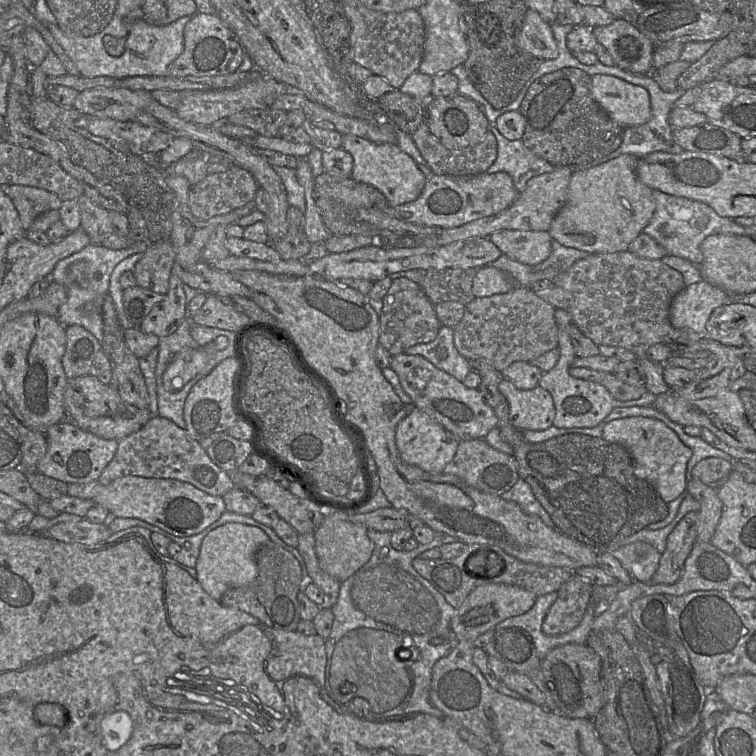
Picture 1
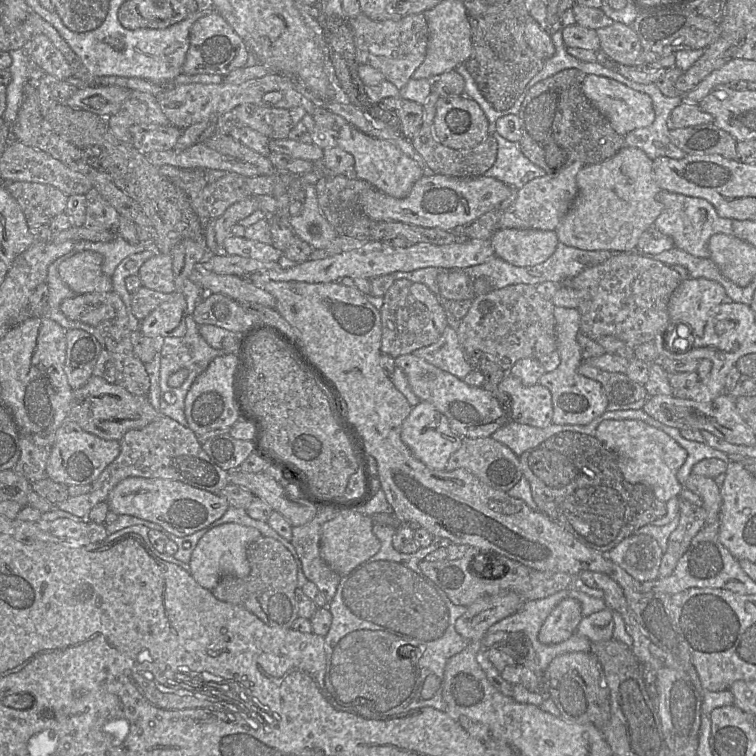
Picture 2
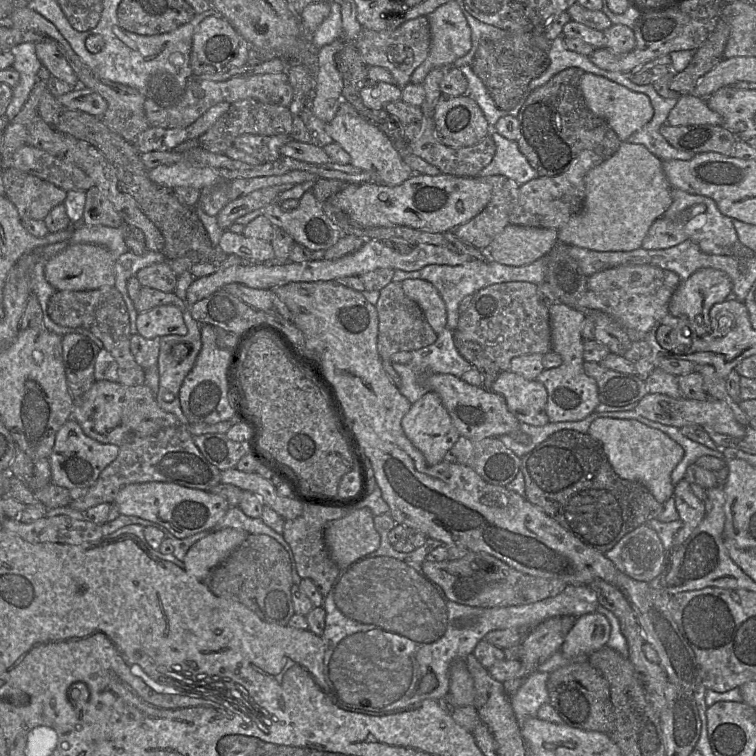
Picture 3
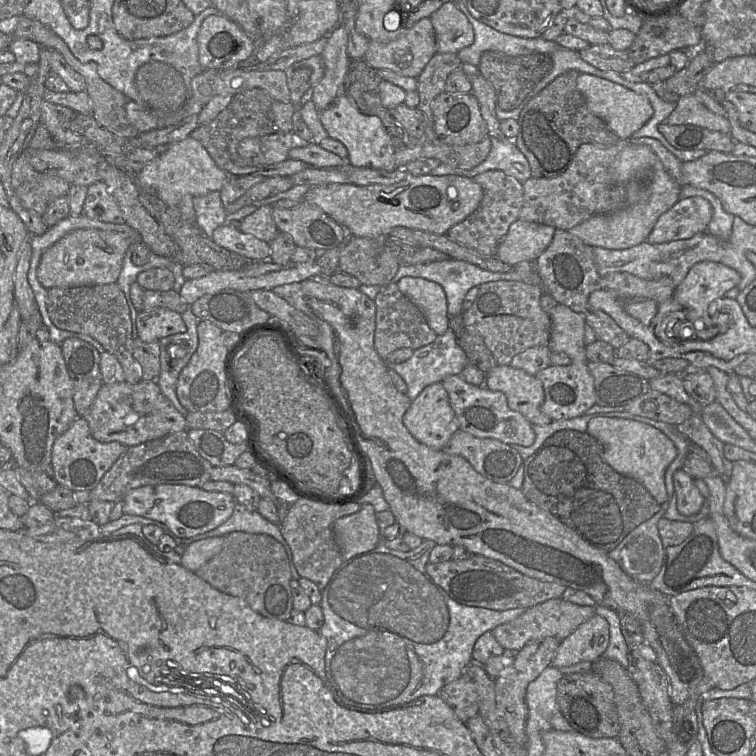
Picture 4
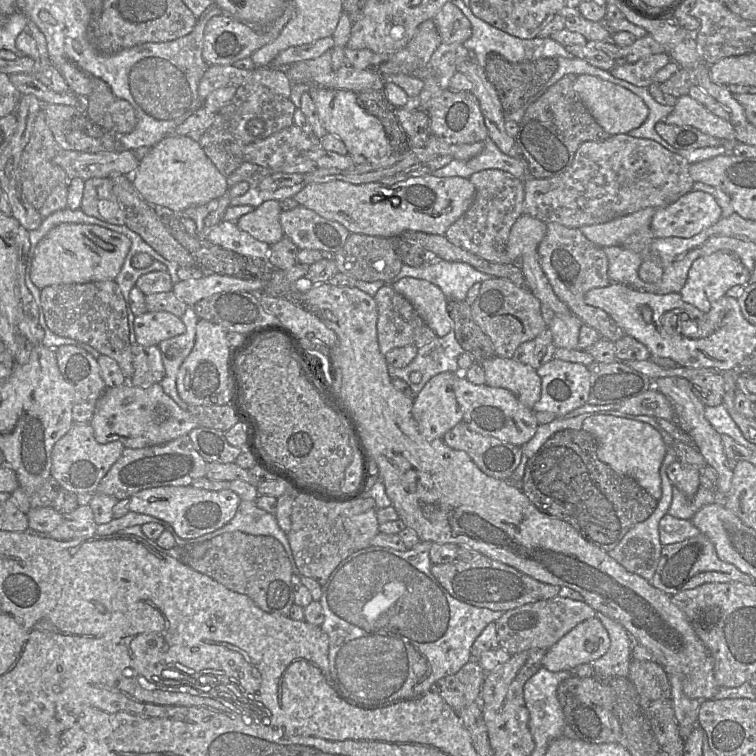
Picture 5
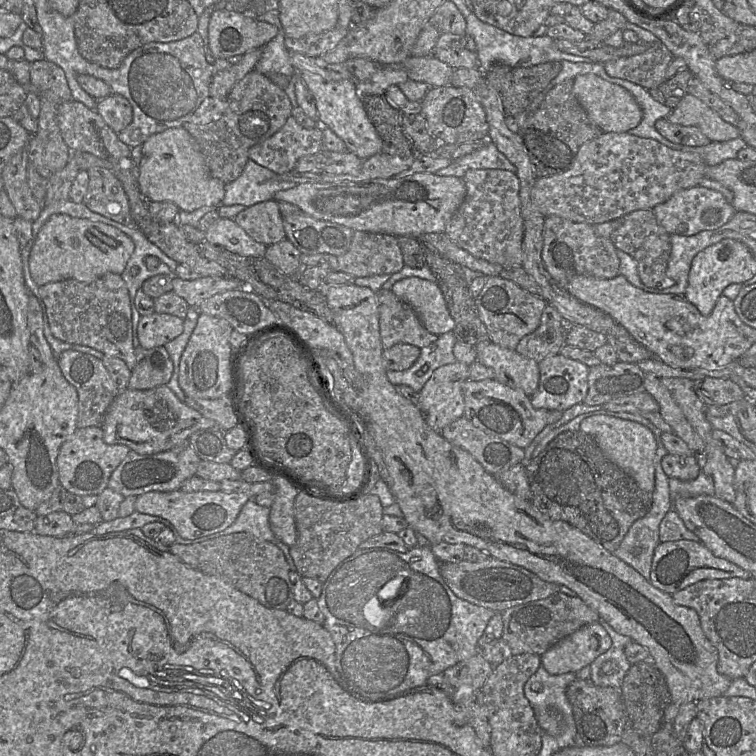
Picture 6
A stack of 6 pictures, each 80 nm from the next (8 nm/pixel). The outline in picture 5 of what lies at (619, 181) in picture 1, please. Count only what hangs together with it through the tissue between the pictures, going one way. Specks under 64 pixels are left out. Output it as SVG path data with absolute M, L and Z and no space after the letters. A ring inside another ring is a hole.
M647 207L611 221L580 227L591 242L600 247L621 246L628 236L643 226L650 226L657 208Z

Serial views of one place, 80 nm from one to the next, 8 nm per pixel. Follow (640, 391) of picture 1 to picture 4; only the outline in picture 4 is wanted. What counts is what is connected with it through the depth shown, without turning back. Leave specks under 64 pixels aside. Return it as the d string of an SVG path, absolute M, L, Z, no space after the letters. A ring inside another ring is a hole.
M589 362L598 406L623 406L650 390L649 381L612 364Z

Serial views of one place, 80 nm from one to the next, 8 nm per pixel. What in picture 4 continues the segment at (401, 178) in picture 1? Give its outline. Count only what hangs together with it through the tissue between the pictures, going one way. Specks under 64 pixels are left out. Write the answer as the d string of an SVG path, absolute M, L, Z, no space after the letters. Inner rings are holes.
M345 93L338 96L330 107L320 112L320 119L329 137L341 142L346 147L348 162L352 166L386 171L396 169L396 148L393 146L382 121L377 116L363 114Z

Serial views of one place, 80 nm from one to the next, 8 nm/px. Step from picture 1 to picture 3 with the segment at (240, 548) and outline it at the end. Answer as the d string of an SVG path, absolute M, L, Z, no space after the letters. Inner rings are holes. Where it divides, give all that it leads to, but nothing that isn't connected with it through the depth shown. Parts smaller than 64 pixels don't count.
M224 528L195 542L184 558L184 570L197 580L205 580L250 533L239 528Z

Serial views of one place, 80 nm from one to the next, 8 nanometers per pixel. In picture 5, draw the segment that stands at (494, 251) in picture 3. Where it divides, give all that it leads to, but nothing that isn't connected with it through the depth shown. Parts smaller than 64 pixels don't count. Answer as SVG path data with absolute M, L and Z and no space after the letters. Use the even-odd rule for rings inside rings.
M522 214L512 226L506 243L506 253L518 262L525 253L537 251L547 232L547 223L528 214Z

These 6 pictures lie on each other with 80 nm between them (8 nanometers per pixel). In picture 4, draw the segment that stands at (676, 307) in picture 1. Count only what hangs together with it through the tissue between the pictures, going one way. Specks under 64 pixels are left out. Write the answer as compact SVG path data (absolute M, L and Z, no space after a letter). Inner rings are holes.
M702 261L693 265L689 270L686 278L676 287L673 297L686 310L685 313L684 311L682 312L683 314L686 315L687 321L693 324L695 334L697 334L696 336L697 340L707 341L714 338L717 334L719 334L718 324L717 327L713 326L712 317L708 313L708 307L710 303L713 302L714 300L725 297L726 292L738 286L740 281L741 275L736 270L722 263L712 261Z

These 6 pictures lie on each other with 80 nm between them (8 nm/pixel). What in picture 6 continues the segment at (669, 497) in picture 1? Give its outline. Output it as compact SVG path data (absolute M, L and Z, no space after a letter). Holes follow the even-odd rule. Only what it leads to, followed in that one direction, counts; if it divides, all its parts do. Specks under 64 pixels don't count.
M593 415L581 422L580 430L592 436L606 458L630 475L641 489L649 493L654 491L657 442L648 428L630 420Z

